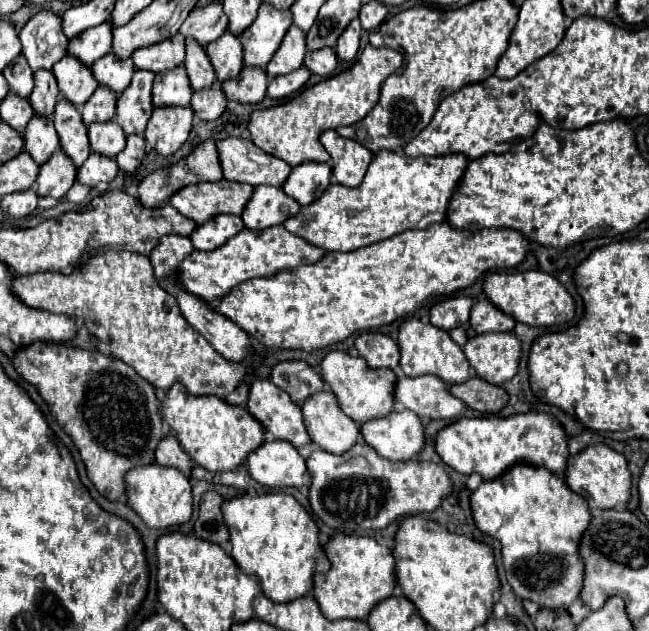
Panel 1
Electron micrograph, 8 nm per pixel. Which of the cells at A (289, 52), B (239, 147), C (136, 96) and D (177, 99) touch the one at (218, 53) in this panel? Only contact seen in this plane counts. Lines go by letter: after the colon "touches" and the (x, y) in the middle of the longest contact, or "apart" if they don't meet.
A: apart
B: apart
C: apart
D: apart

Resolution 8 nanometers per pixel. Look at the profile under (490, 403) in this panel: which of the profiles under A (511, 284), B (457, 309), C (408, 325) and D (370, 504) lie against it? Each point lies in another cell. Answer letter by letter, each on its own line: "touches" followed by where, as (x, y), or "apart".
A: apart
B: apart
C: touches (462, 381)
D: apart

